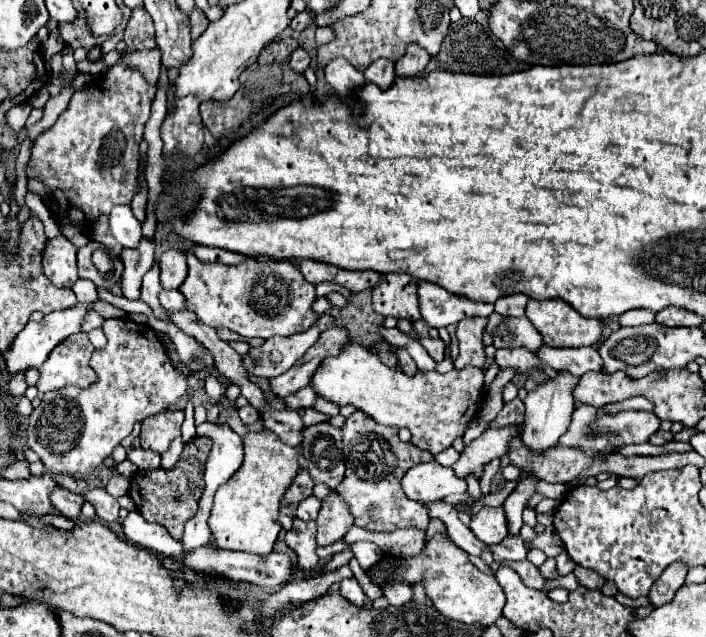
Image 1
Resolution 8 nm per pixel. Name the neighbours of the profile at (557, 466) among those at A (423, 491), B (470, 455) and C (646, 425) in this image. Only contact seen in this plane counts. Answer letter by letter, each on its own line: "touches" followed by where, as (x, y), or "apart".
A: apart
B: touches (508, 442)
C: touches (577, 449)

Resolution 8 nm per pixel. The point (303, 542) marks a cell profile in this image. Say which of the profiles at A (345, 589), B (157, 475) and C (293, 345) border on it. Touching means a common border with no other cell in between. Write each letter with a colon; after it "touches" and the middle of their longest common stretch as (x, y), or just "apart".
A: apart
B: apart
C: apart

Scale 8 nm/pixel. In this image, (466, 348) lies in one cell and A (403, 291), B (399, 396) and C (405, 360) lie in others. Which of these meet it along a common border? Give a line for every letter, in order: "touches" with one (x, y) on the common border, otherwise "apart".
A: apart
B: touches (469, 365)
C: apart

